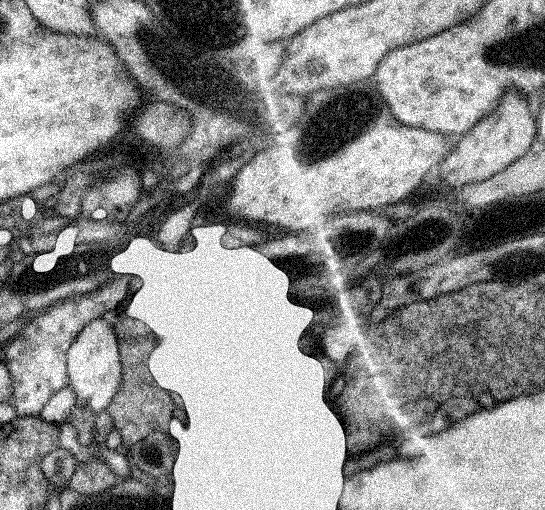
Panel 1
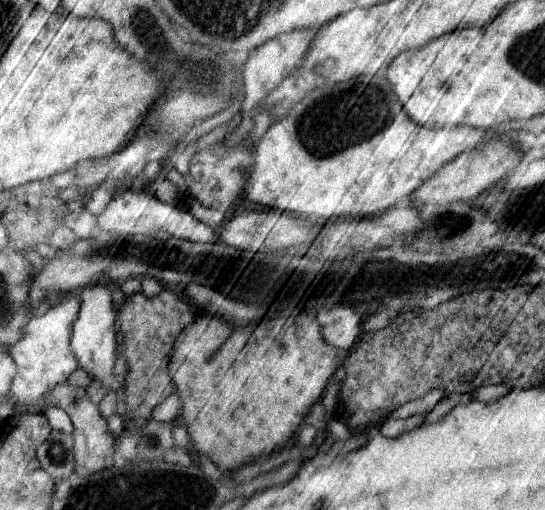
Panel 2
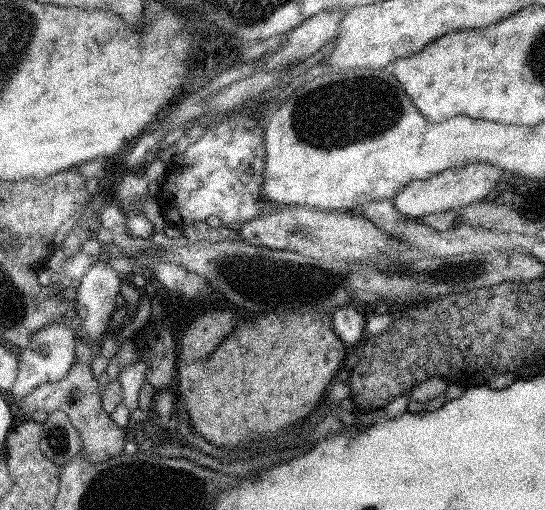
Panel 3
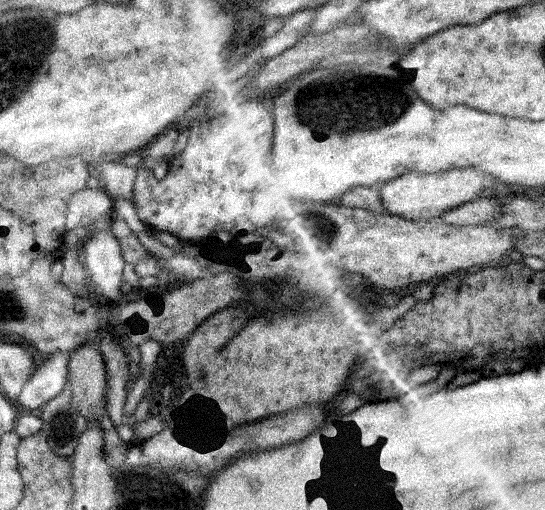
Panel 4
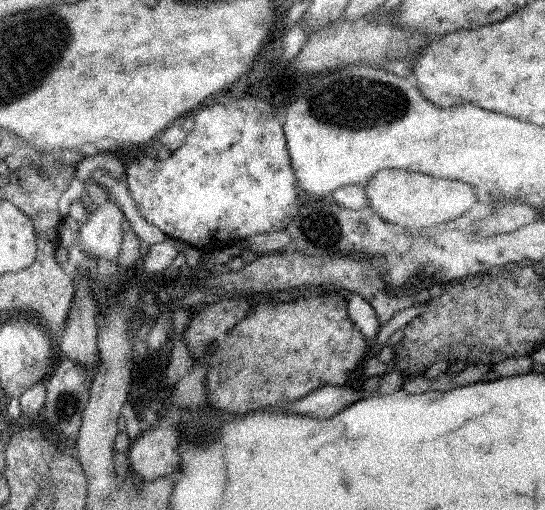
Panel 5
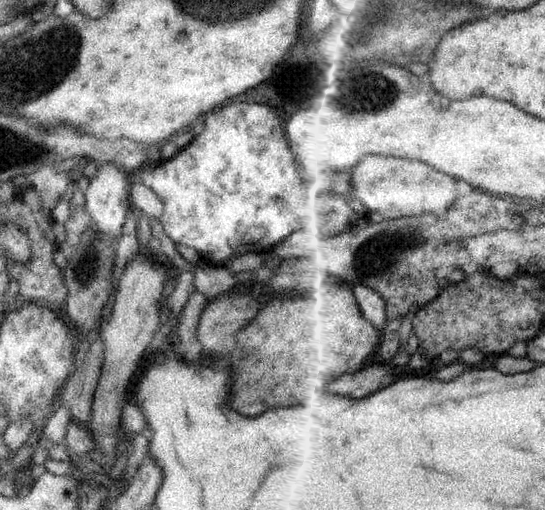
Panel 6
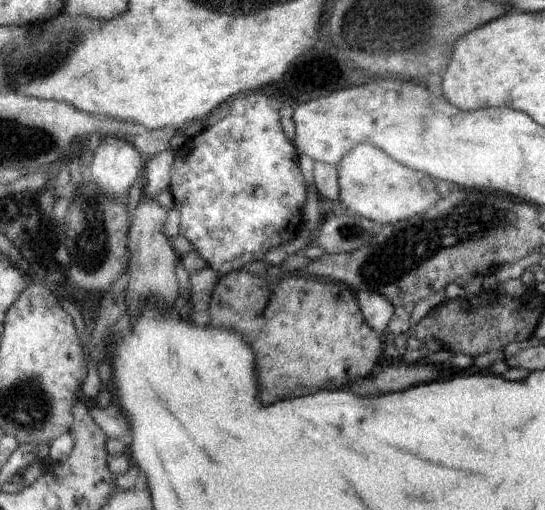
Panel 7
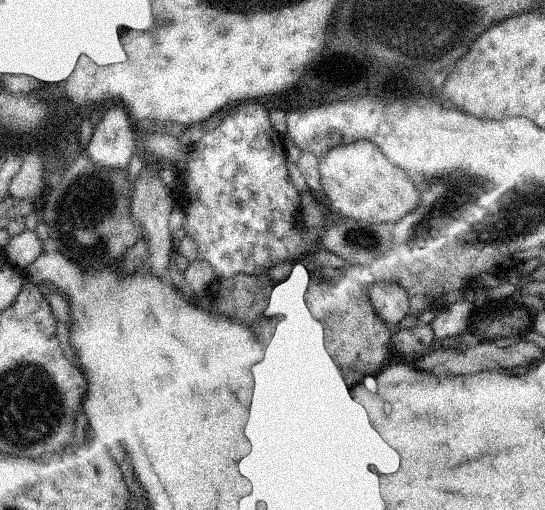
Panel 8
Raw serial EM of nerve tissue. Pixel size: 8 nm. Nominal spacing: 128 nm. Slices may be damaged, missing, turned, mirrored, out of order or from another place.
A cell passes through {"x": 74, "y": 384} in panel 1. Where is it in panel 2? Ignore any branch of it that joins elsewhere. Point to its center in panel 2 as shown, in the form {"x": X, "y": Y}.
{"x": 94, "y": 340}

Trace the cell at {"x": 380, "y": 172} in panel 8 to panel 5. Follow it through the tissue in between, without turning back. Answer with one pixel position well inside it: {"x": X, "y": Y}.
{"x": 414, "y": 201}

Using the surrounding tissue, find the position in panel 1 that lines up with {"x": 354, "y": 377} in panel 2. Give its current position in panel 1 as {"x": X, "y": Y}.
{"x": 357, "y": 382}

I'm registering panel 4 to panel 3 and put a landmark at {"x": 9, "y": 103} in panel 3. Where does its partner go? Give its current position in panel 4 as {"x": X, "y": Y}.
{"x": 12, "y": 108}

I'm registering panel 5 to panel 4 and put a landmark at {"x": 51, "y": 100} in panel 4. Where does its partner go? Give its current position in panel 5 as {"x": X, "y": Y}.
{"x": 48, "y": 95}

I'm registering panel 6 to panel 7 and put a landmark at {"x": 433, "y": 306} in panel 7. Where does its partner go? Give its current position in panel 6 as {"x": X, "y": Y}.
{"x": 434, "y": 299}

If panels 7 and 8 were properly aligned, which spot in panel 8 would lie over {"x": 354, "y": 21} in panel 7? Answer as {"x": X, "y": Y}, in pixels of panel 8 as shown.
{"x": 348, "y": 25}

